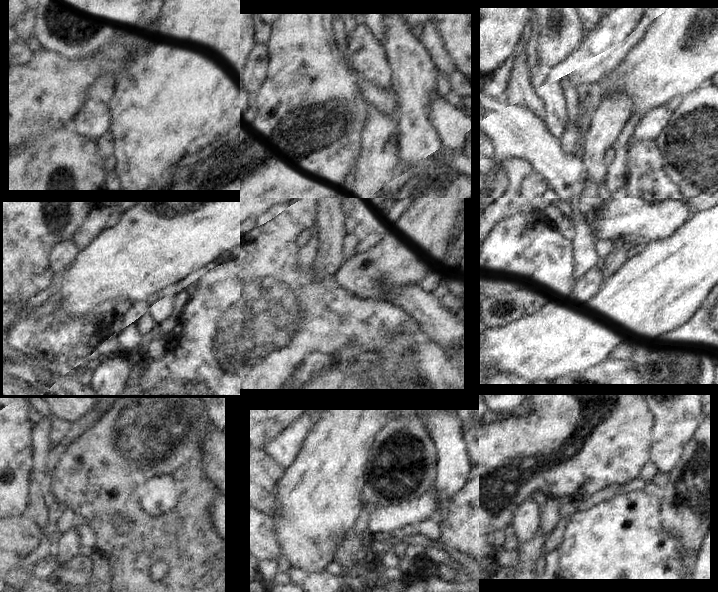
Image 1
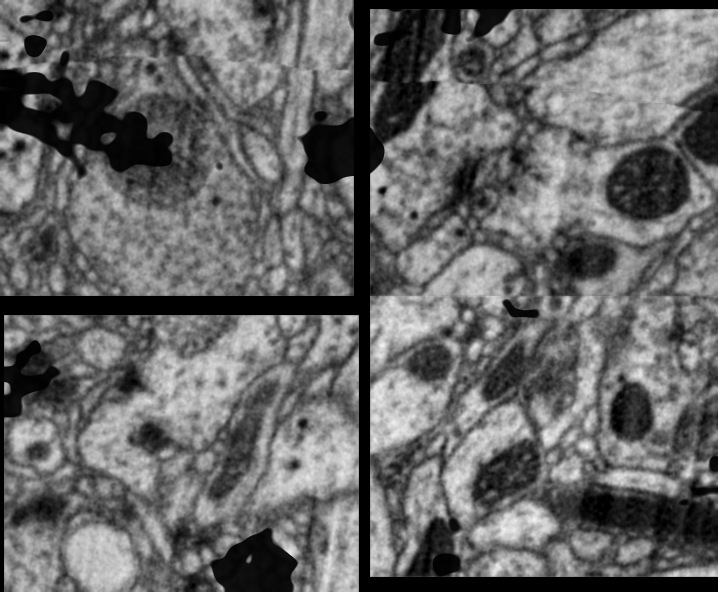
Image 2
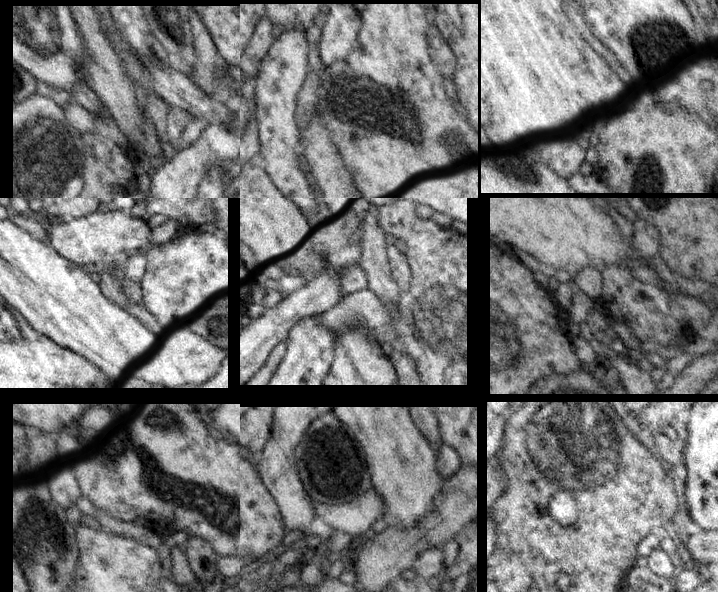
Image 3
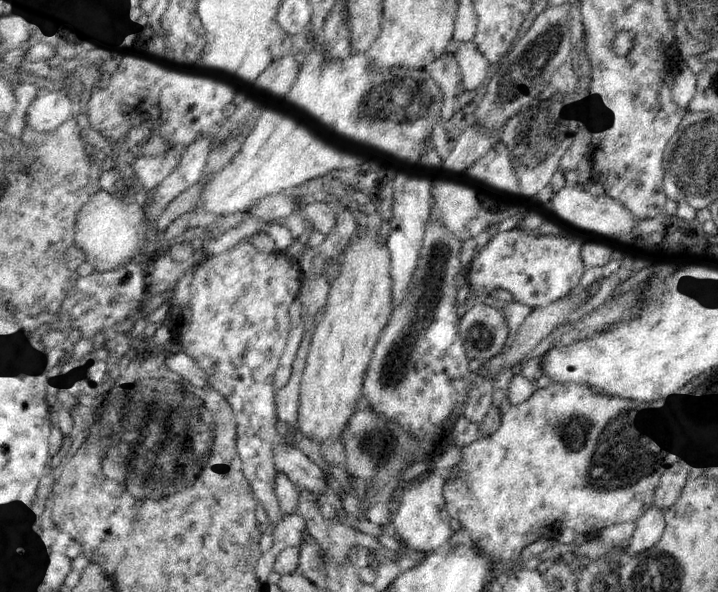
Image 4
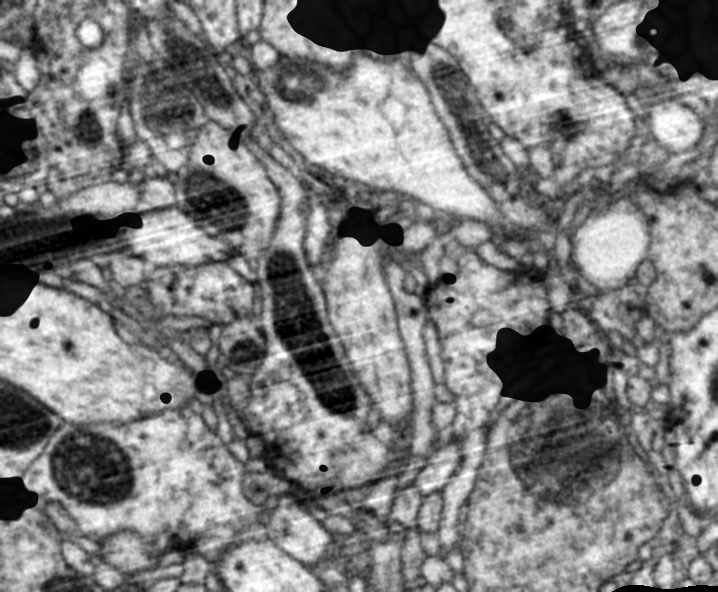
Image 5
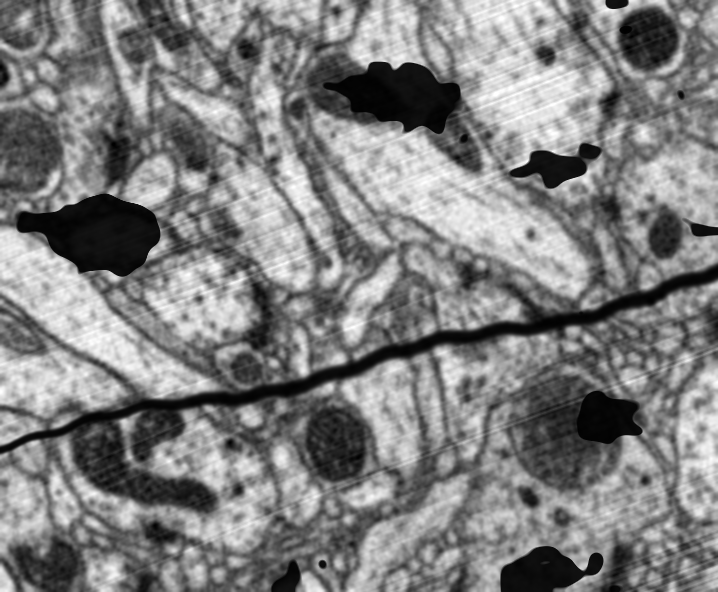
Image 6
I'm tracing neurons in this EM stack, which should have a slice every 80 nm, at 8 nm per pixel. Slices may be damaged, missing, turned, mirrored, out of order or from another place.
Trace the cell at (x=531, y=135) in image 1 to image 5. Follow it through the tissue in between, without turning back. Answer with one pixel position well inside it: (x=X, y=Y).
(x=108, y=198)

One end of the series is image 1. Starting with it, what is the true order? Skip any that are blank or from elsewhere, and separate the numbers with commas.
1, 3, 6, 4, 5, 2

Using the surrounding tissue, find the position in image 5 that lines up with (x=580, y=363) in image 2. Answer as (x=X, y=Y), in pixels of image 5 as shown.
(x=138, y=83)

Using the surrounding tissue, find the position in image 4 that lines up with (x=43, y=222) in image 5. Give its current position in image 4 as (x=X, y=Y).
(x=668, y=240)

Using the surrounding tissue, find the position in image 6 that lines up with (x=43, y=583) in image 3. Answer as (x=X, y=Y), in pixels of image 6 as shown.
(x=42, y=590)

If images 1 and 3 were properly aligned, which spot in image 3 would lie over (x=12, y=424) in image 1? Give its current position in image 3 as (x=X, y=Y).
(x=712, y=437)

